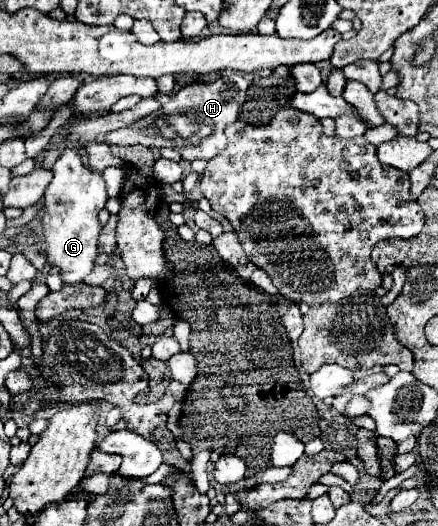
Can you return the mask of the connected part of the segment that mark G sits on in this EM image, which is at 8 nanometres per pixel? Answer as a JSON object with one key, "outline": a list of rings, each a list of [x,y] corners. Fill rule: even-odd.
{"outline":[[[65,149],[63,155],[53,165],[53,181],[45,189],[43,209],[41,209],[41,233],[37,237],[37,247],[45,255],[51,267],[59,269],[59,277],[65,285],[81,283],[95,267],[95,257],[99,255],[99,235],[103,225],[97,213],[105,207],[107,191],[101,173],[87,169],[77,151]]]}

